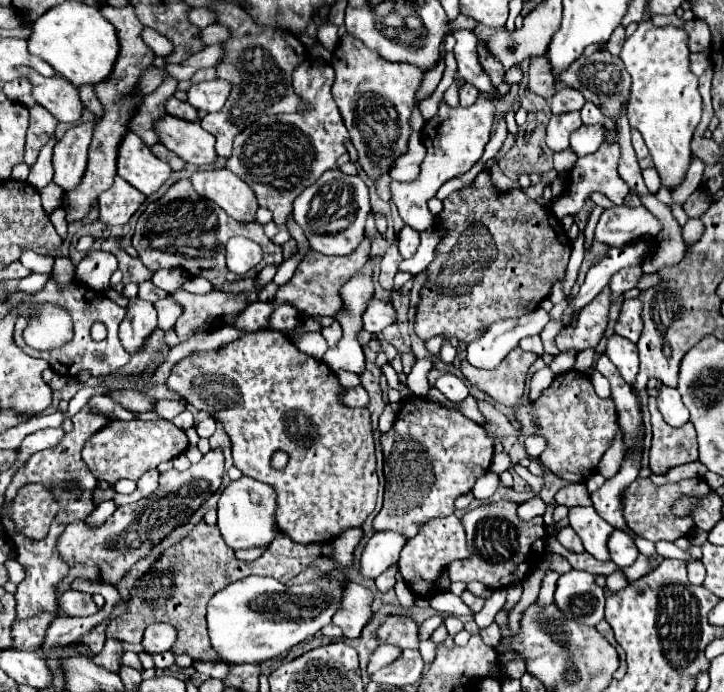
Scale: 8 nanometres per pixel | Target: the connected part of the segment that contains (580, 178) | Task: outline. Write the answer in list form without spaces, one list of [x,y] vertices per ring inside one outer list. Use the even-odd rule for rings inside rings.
[[[603,142],[601,148],[593,154],[587,154],[583,158],[577,160],[575,168],[569,172],[567,190],[563,195],[559,196],[553,204],[551,204],[551,212],[557,216],[558,219],[567,215],[575,215],[584,207],[585,201],[589,199],[591,193],[603,192],[615,206],[621,206],[625,196],[629,194],[629,186],[621,180],[621,176],[617,174],[617,160],[619,160],[619,144],[607,144]]]

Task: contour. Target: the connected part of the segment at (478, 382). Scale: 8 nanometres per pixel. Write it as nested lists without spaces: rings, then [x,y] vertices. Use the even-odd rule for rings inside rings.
[[[519,346],[513,348],[503,362],[493,370],[473,368],[465,358],[461,360],[461,374],[479,390],[485,390],[495,402],[505,406],[517,406],[523,396],[525,376],[537,354],[525,352]]]

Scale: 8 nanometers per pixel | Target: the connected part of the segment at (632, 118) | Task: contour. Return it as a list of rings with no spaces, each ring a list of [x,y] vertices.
[[[645,20],[639,24],[637,32],[625,40],[619,58],[623,60],[627,72],[631,74],[631,80],[633,80],[631,98],[629,98],[629,106],[627,106],[629,124],[631,124],[631,128],[641,132],[647,148],[649,148],[649,154],[655,162],[655,170],[659,172],[661,186],[667,188],[669,192],[673,192],[683,182],[687,168],[691,164],[689,144],[691,144],[693,132],[701,120],[701,96],[697,92],[697,76],[691,74],[691,70],[689,70],[689,46],[687,46],[685,32],[677,30],[673,26],[657,28],[651,24],[651,20]]]

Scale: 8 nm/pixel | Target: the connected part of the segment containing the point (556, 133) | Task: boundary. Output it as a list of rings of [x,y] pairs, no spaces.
[[[569,112],[569,114],[559,114],[551,116],[547,124],[547,146],[553,152],[561,152],[569,148],[569,136],[581,126],[581,116],[579,112]]]

